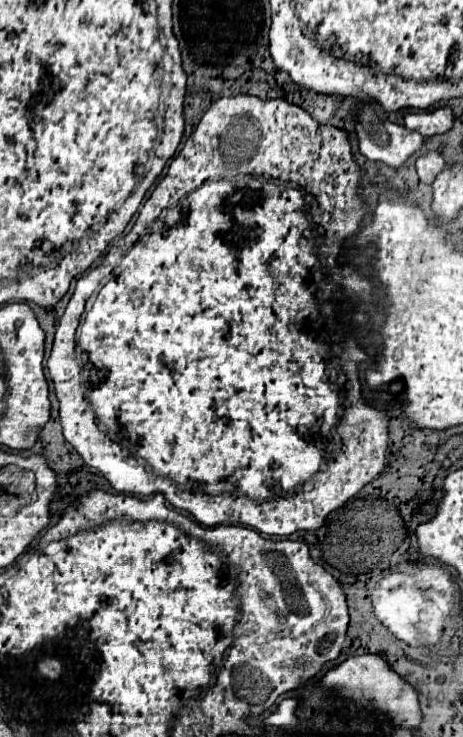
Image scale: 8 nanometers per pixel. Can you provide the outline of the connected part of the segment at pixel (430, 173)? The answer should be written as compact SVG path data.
M428 151L426 155L420 155L416 159L416 171L418 171L418 177L422 183L426 185L432 185L436 175L444 169L444 159L438 151Z

